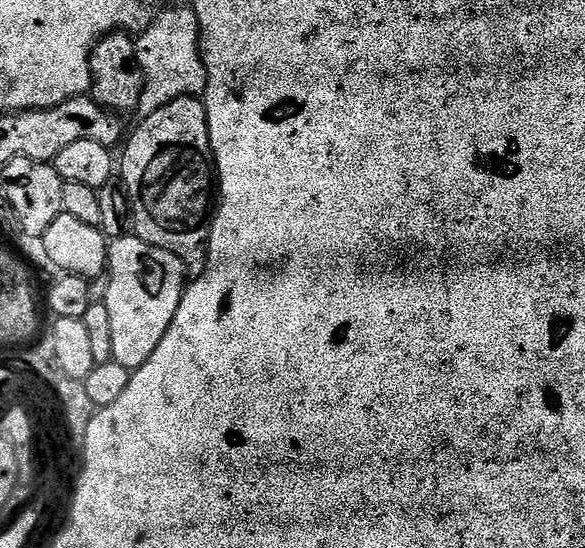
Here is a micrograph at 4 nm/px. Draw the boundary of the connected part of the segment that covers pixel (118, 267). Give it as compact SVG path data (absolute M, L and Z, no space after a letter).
M132 234L118 236L109 246L107 277L109 289L103 296L107 314L111 314L111 350L119 366L136 370L155 354L155 346L163 342L163 334L179 310L181 295L187 287L183 262L159 246L151 246Z

